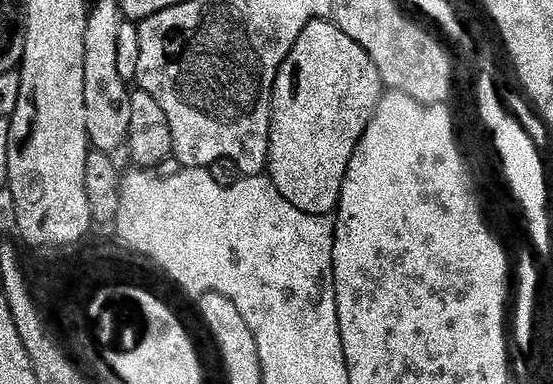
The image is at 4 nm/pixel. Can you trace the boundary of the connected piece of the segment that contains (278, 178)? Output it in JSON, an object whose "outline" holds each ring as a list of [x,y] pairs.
{"outline":[[[315,19],[301,29],[301,37],[297,37],[289,57],[285,57],[279,67],[271,94],[271,136],[266,170],[277,191],[295,209],[310,216],[323,216],[331,215],[338,208],[349,161],[384,94],[383,78],[377,65],[373,65],[369,53],[365,53],[349,33],[341,33],[337,25],[323,19]]]}

